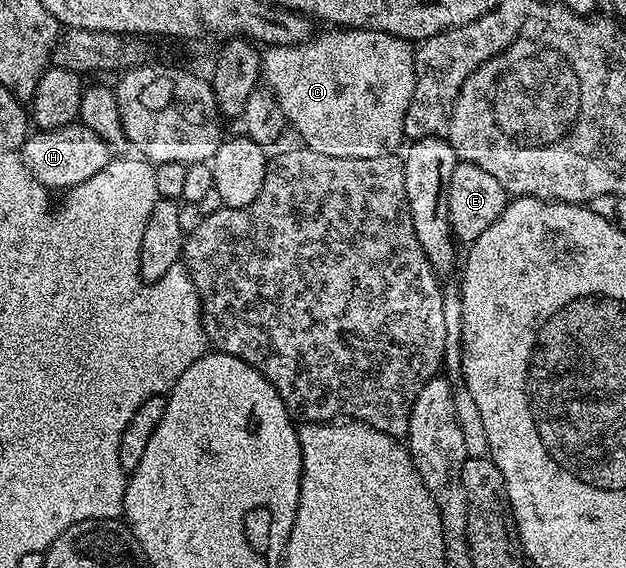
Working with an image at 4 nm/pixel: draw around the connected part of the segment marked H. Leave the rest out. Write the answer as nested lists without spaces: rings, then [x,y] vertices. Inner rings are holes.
[[[82,124],[62,126],[56,130],[36,129],[28,133],[21,153],[31,175],[52,192],[66,192],[77,184],[85,184],[85,180],[97,176],[101,168],[113,161],[112,147],[92,128]]]

